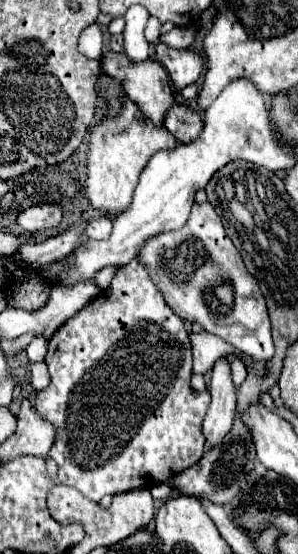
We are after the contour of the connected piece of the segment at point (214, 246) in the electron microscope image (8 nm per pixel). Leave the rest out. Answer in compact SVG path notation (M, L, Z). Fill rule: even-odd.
M202 203L192 207L188 223L178 231L166 231L158 237L150 239L144 249L138 253L140 261L146 265L152 281L158 285L158 289L164 293L164 299L168 307L184 321L188 323L200 323L208 333L214 333L234 345L238 351L246 353L248 357L256 361L268 361L274 355L274 343L270 341L270 319L266 301L262 297L262 291L258 287L258 281L246 271L240 251L234 247L230 237L226 235L226 229L222 225L222 217L214 211L210 203Z

